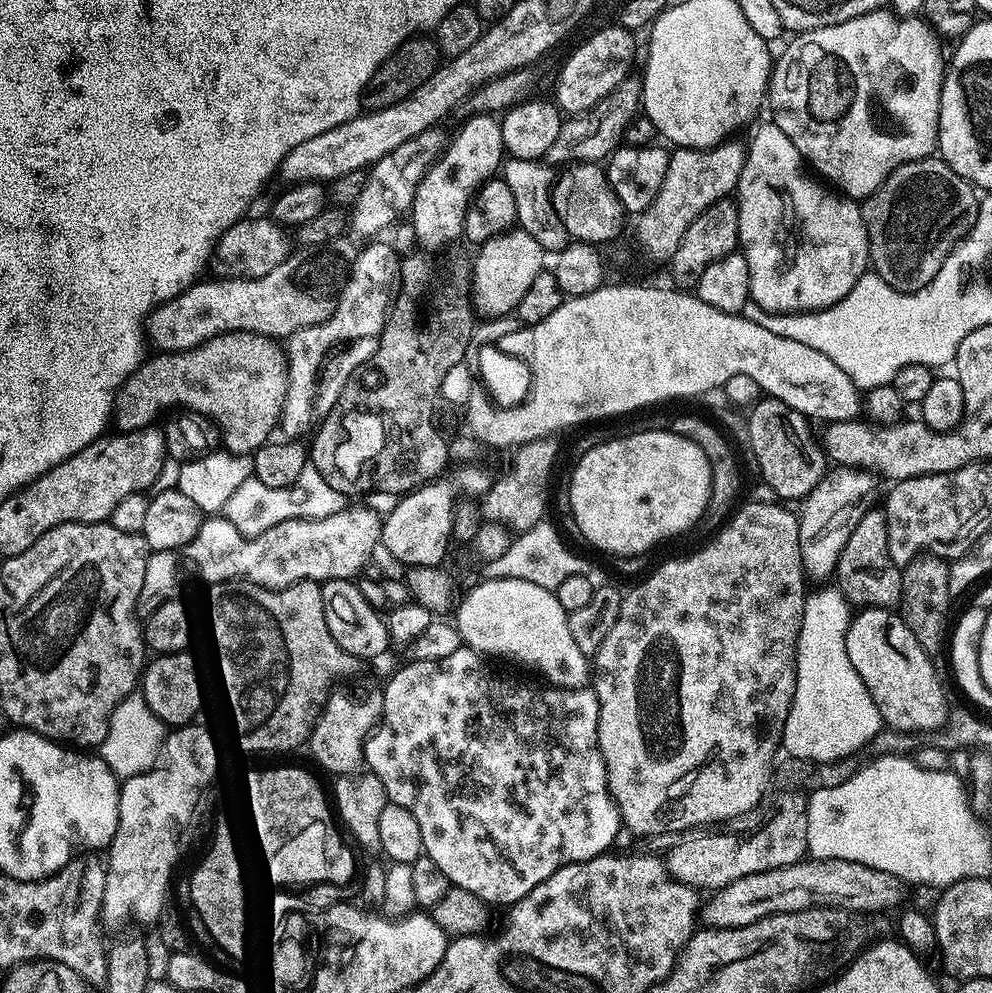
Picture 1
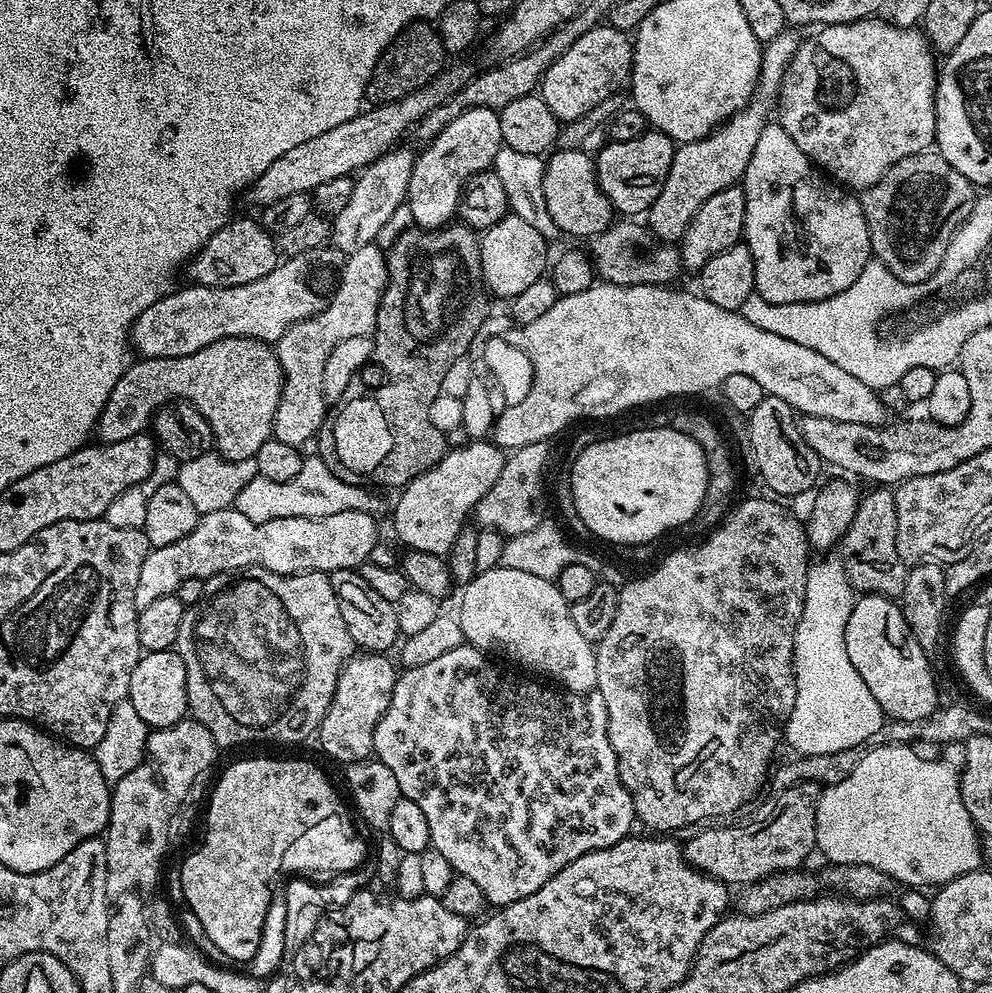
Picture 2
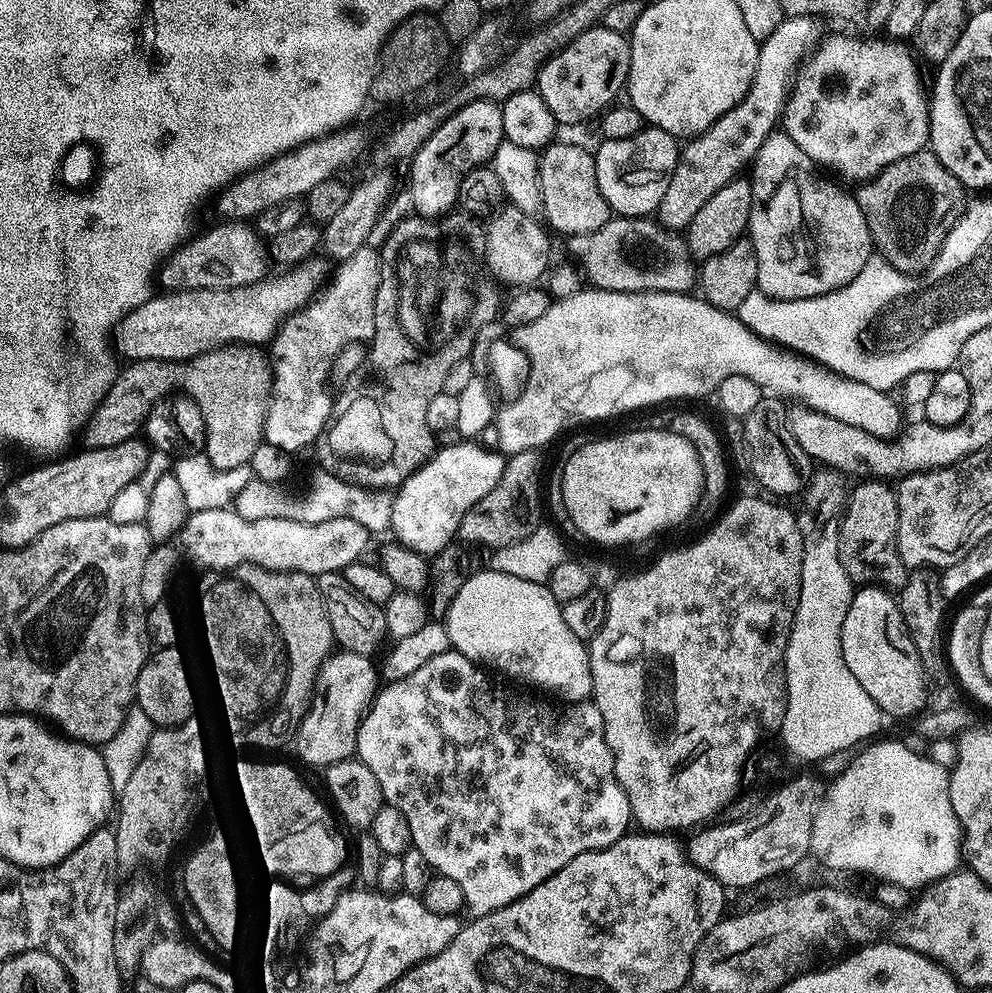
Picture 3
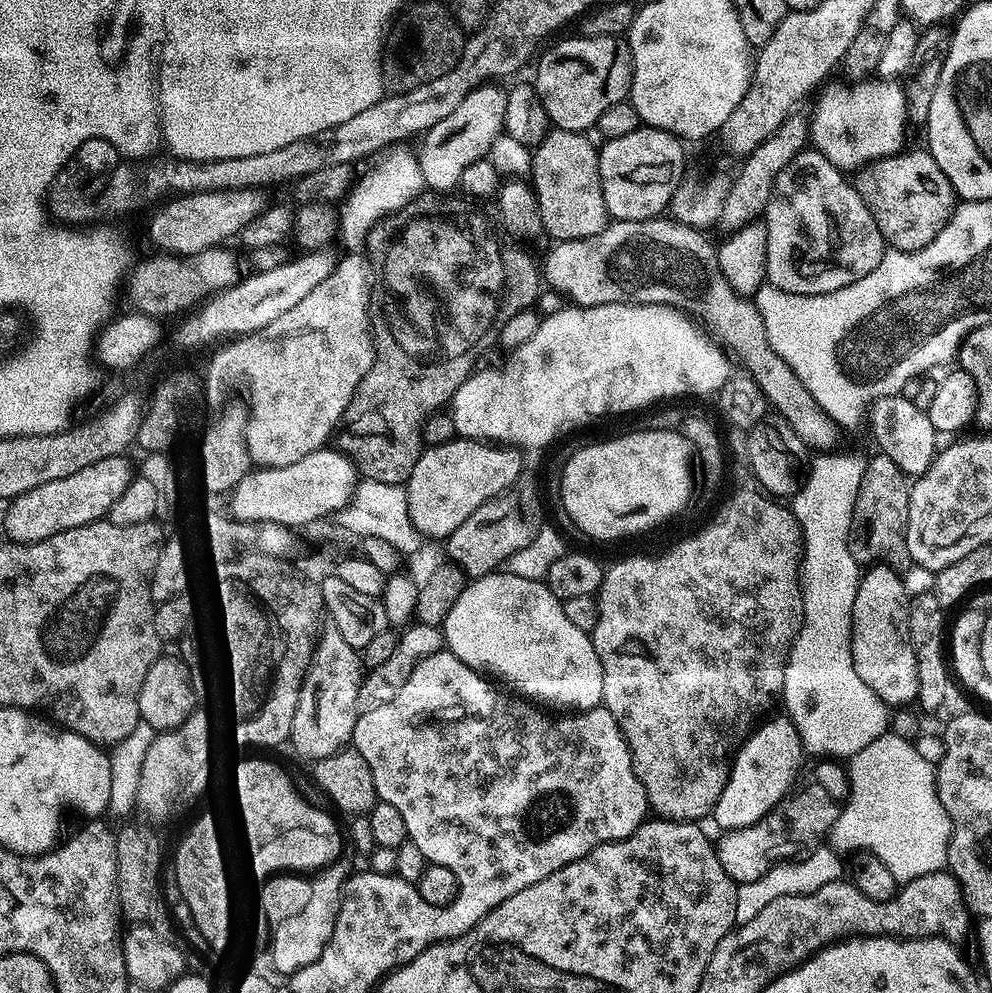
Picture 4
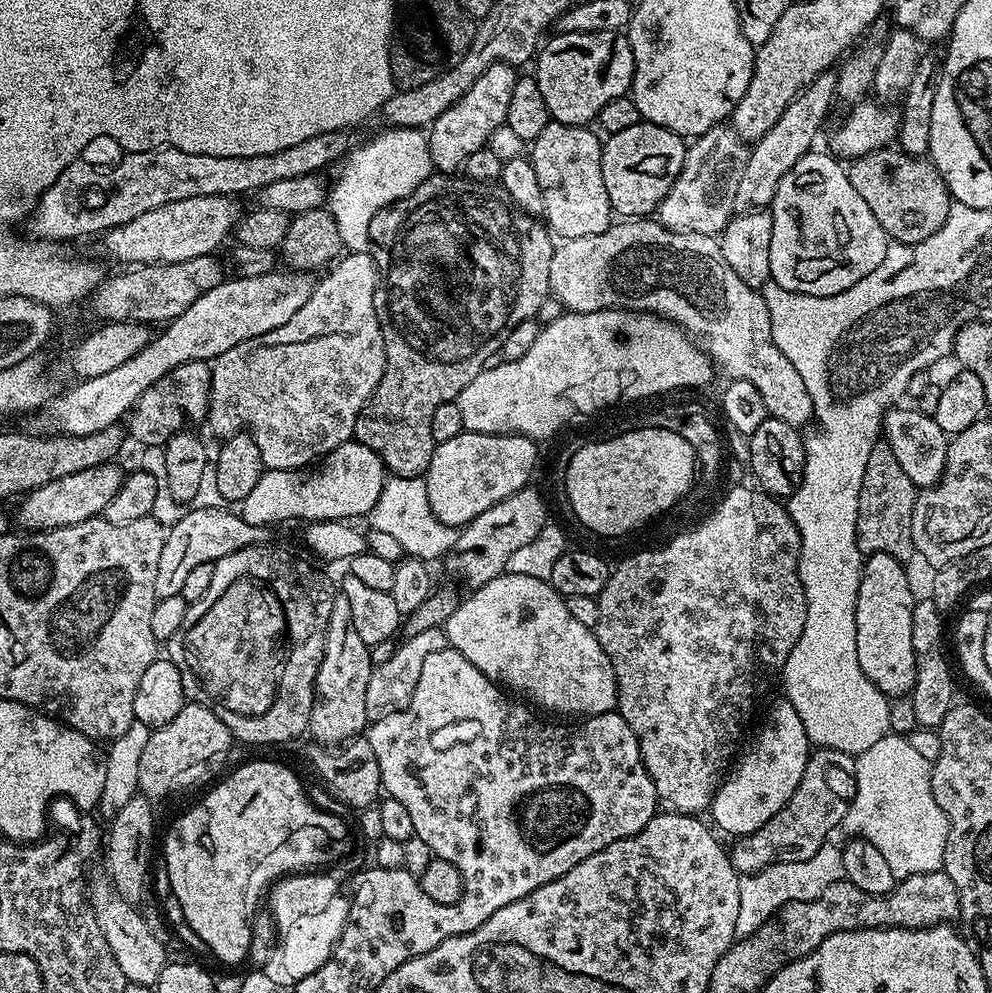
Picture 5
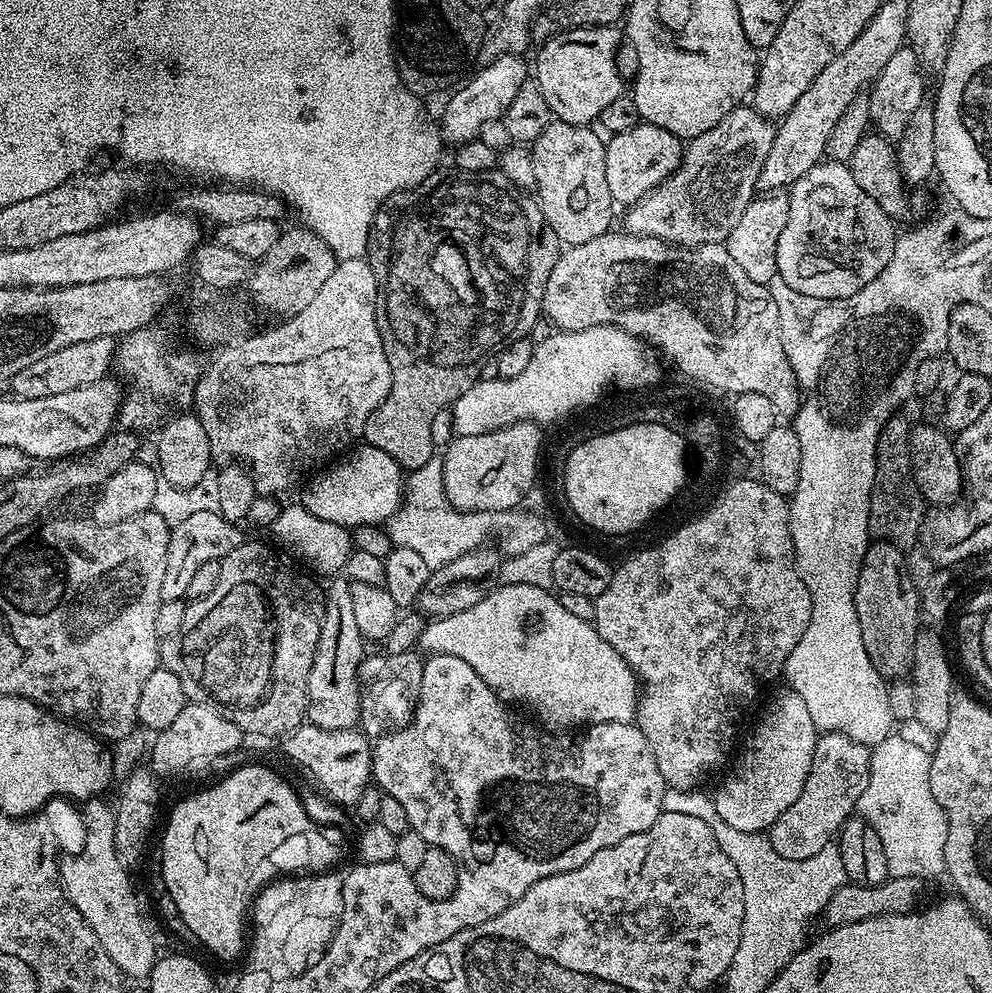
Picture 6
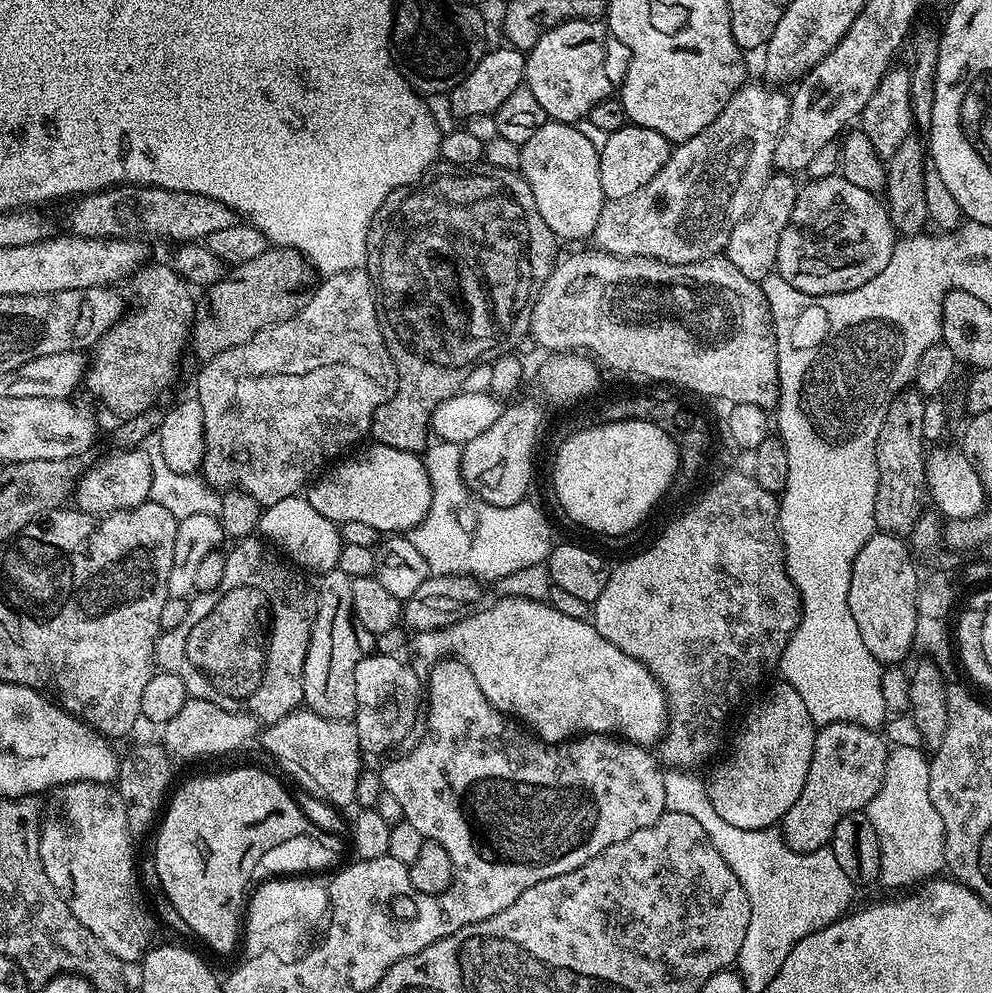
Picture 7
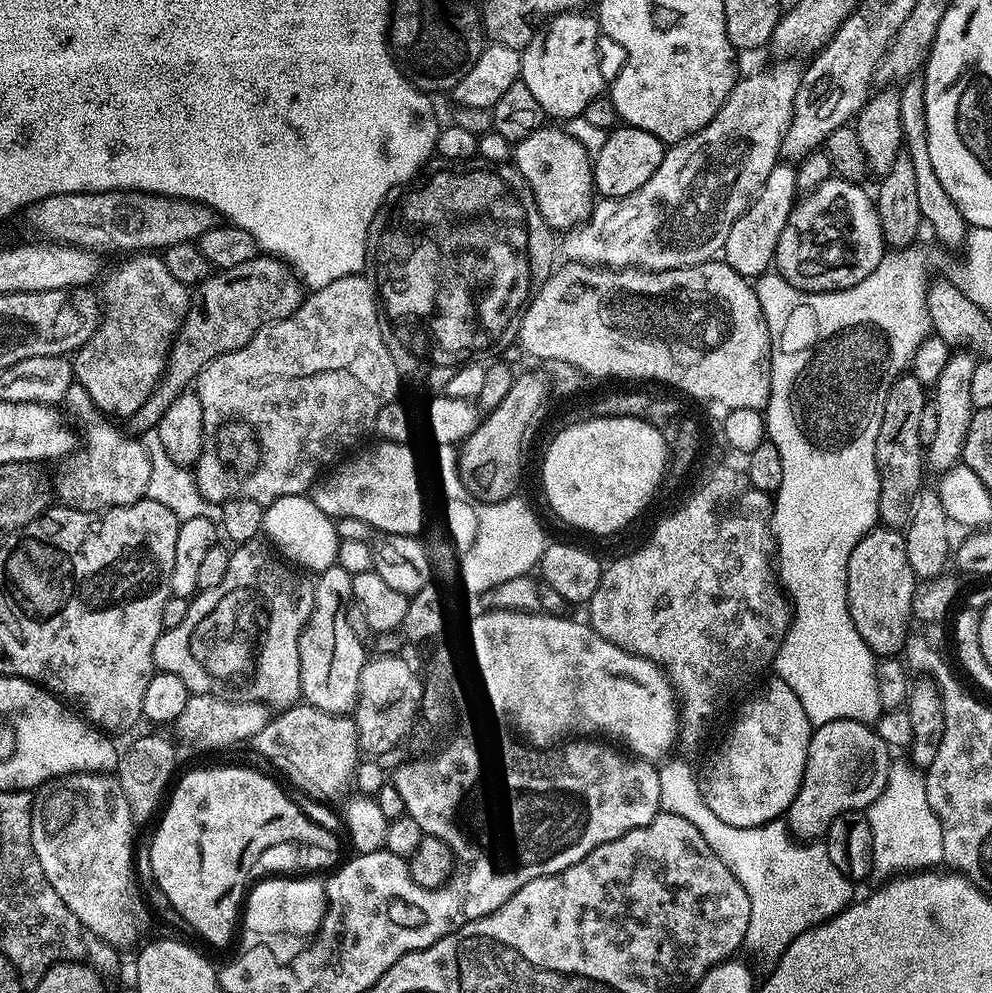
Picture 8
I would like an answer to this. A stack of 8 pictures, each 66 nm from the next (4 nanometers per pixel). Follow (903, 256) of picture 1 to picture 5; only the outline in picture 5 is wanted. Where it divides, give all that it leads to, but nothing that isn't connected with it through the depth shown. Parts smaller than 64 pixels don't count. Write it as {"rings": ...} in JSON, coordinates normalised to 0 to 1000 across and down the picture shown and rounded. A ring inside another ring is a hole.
{"rings":[[[898,148],[862,158],[853,172],[861,191],[869,195],[873,207],[885,220],[885,228],[893,232],[896,243],[904,246],[924,246],[941,238],[954,224],[962,204],[939,160],[913,157]]]}

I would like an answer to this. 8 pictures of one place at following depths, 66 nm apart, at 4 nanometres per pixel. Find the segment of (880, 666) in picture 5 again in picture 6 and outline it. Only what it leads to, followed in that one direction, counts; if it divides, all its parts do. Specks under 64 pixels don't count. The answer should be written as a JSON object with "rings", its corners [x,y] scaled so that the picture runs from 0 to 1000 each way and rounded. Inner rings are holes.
{"rings":[[[876,547],[869,562],[863,591],[863,617],[869,630],[869,647],[877,667],[892,683],[907,683],[919,672],[922,642],[929,625],[928,597],[919,585],[915,564],[900,548]]]}

